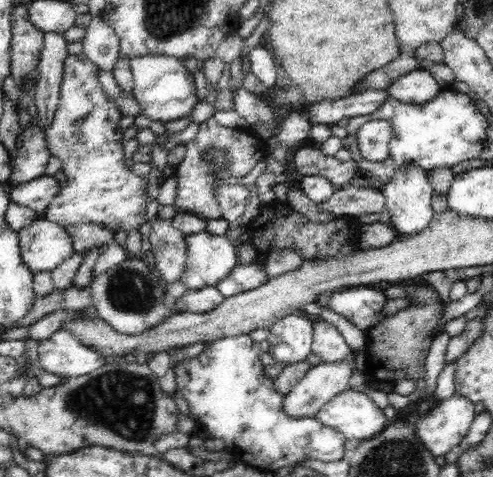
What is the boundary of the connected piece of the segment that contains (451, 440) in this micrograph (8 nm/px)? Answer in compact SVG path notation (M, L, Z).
M458 393L445 401L438 402L428 413L428 416L422 416L415 423L415 434L423 442L423 445L429 448L429 452L434 456L441 457L449 453L453 447L458 446L461 440L466 436L470 425L476 419L475 404L465 400Z

